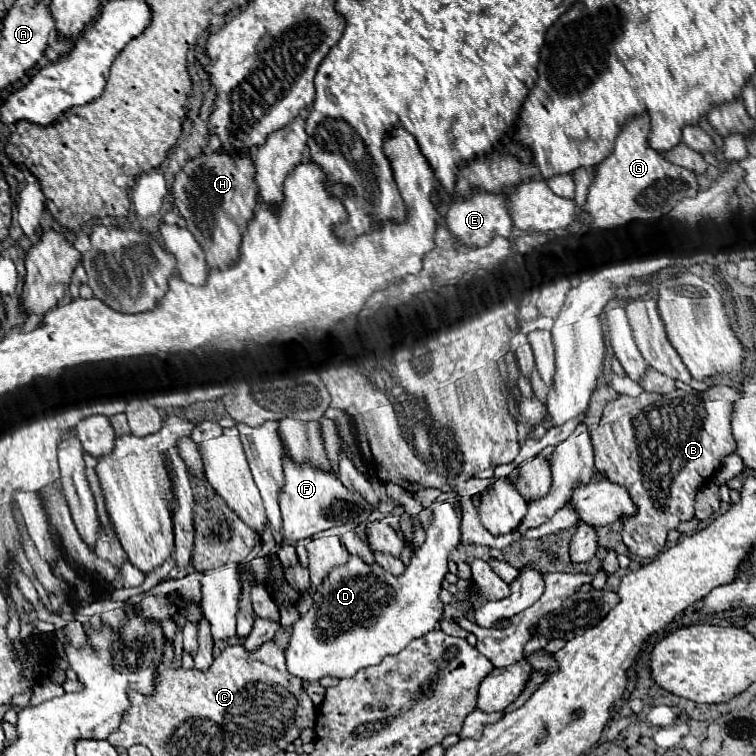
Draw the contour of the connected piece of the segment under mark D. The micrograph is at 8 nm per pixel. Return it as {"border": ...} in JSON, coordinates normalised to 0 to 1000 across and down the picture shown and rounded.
{"border":[[[574,664],[571,667],[571,693],[566,696],[566,709],[558,725],[553,725],[545,735],[545,743],[534,754],[532,762],[521,765],[519,759],[511,759],[500,746],[487,749],[476,738],[463,735],[458,749],[442,751],[434,765],[426,770],[415,788],[415,799],[407,807],[405,815],[399,815],[389,831],[384,849],[376,860],[378,865],[378,884],[386,894],[407,902],[421,902],[429,894],[439,897],[466,897],[474,886],[500,878],[513,865],[526,865],[532,857],[537,857],[548,844],[561,841],[563,836],[577,831],[577,823],[585,817],[587,799],[582,796],[582,770],[587,767],[593,757],[593,738],[595,733],[608,722],[611,706],[611,680],[606,664]]]}

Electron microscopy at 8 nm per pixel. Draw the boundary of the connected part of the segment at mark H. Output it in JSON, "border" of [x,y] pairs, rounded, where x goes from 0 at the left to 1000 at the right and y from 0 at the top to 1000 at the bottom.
{"border":[[[288,198],[270,201],[267,206],[254,209],[233,230],[228,259],[230,272],[249,296],[249,304],[267,323],[275,352],[286,357],[299,357],[302,352],[312,349],[317,339],[320,310],[333,291],[339,275],[333,209],[323,204],[296,206]]]}

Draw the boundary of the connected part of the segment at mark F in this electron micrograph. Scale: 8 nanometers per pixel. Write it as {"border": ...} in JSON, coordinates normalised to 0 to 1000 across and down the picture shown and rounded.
{"border":[[[378,606],[378,640],[370,648],[370,675],[373,675],[373,706],[381,714],[410,712],[418,704],[458,693],[484,688],[492,677],[492,669],[479,659],[466,653],[447,635],[444,627],[413,619],[410,614],[392,614]]]}

